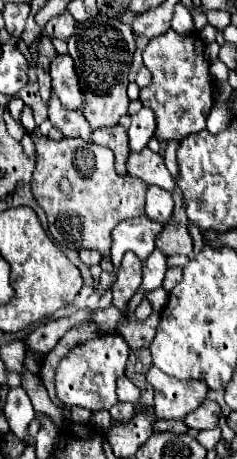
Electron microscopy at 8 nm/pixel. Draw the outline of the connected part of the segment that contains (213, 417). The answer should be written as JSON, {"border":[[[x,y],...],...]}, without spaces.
{"border":[[[204,400],[204,404],[196,410],[190,412],[184,422],[188,424],[190,430],[208,430],[214,428],[220,420],[220,406],[214,400]]]}

